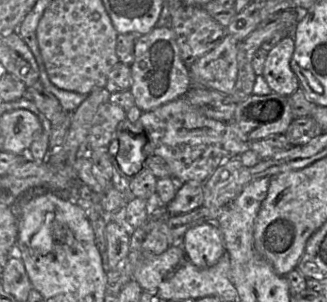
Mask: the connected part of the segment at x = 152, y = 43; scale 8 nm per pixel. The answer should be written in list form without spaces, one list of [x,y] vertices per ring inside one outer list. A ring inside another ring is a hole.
[[[154,27],[137,38],[134,61],[130,65],[132,85],[130,91],[135,100],[136,112],[151,111],[165,103],[184,96],[192,86],[189,70],[181,58],[175,33],[171,27]]]

